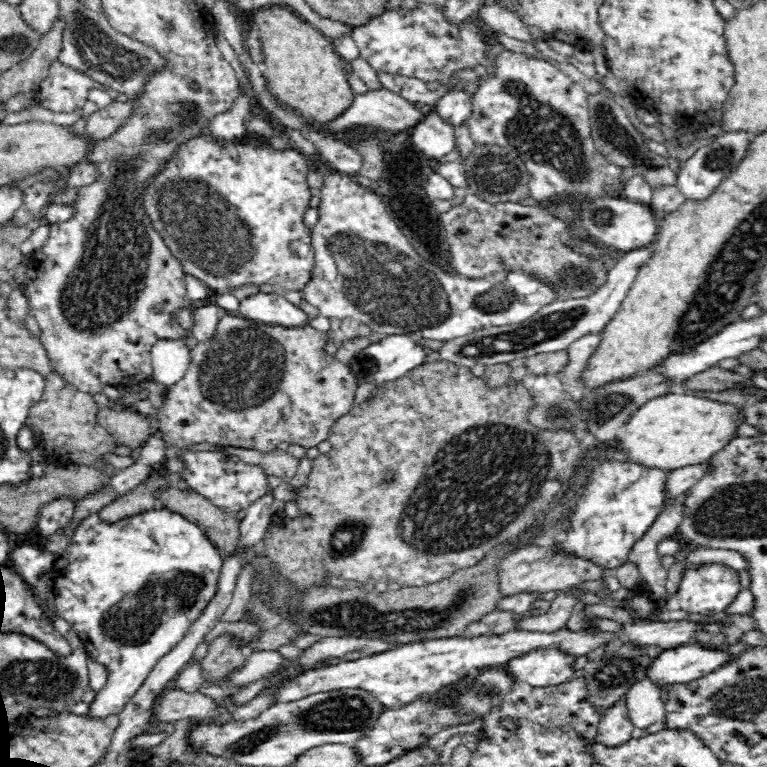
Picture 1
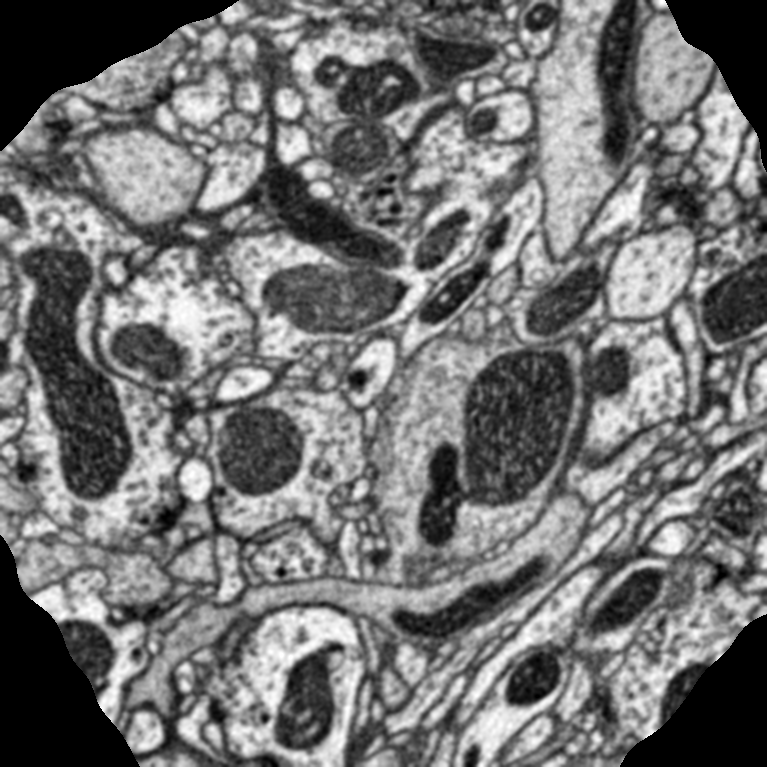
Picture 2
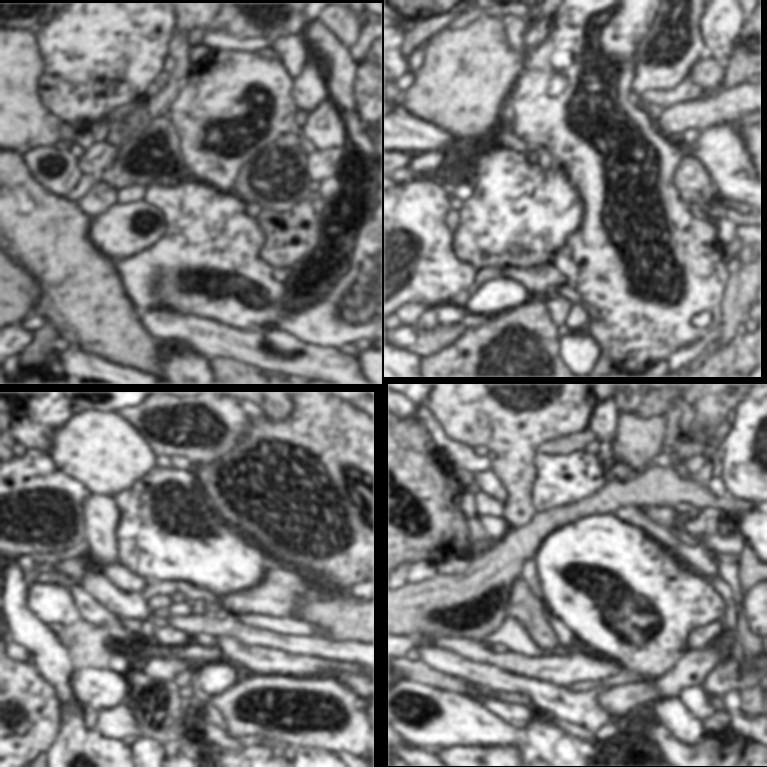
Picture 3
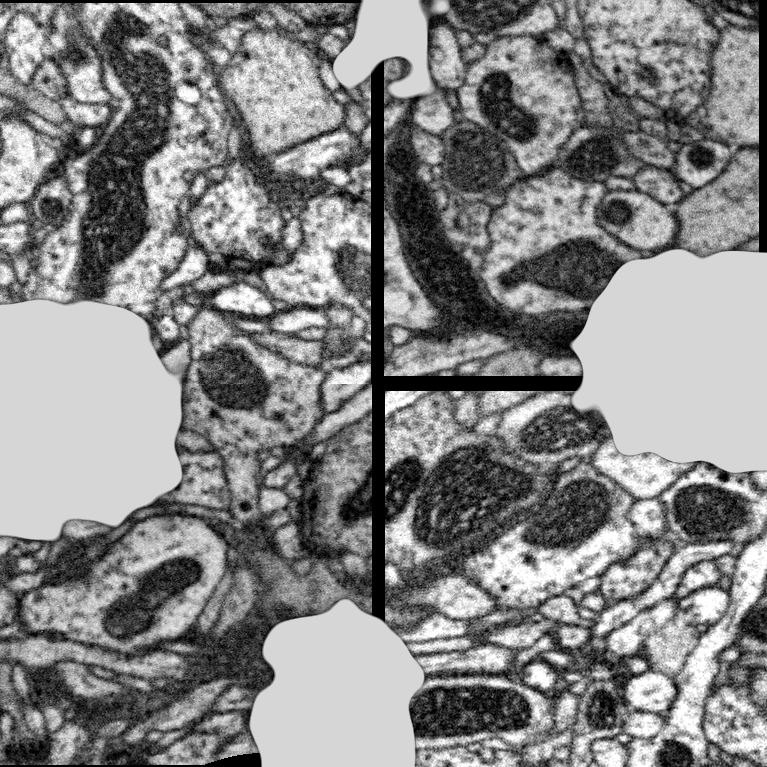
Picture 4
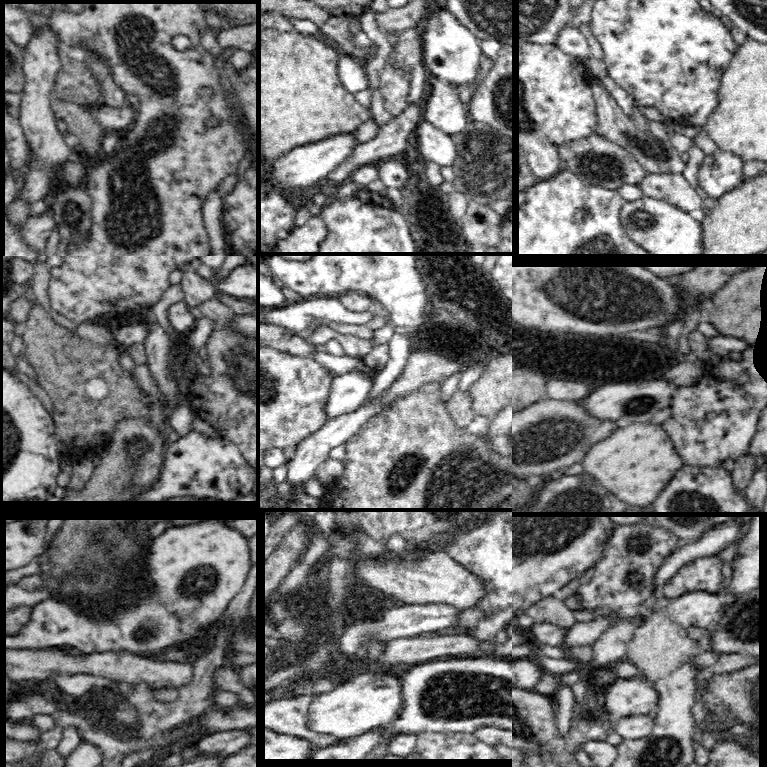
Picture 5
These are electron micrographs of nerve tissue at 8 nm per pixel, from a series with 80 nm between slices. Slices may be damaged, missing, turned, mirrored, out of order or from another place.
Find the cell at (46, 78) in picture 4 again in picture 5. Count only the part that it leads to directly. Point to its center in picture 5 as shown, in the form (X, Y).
(75, 83)

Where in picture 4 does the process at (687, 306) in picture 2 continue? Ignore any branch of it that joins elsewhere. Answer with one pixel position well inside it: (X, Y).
(648, 515)

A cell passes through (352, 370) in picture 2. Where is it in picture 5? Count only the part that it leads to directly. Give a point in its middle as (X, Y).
(348, 393)

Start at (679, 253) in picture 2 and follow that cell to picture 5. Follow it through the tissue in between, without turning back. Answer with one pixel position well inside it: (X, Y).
(635, 463)

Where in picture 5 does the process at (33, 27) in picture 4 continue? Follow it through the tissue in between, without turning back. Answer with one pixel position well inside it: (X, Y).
(42, 63)

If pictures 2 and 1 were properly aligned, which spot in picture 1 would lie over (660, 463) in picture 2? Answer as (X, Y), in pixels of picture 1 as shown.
(572, 601)

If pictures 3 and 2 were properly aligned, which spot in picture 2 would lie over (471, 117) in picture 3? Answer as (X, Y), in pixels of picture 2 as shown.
(162, 218)

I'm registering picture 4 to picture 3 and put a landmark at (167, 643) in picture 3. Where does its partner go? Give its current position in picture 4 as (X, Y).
(590, 642)

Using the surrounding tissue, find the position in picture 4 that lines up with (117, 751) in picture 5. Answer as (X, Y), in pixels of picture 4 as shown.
(99, 740)

